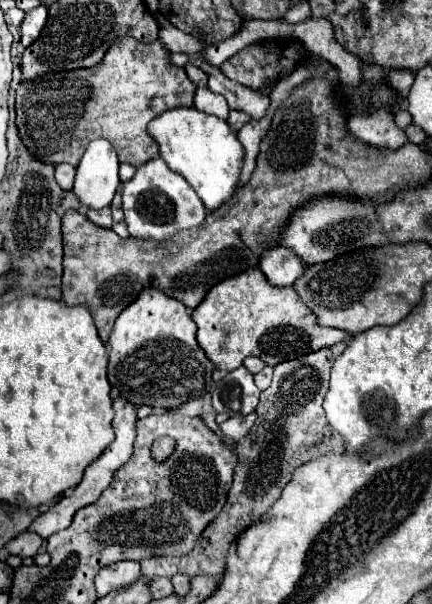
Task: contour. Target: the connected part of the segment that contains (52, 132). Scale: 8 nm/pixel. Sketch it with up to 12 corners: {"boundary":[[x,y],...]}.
{"boundary":[[116,38],[94,68],[20,82],[30,154],[76,166],[94,138],[158,156],[152,118],[192,106],[170,52]]}

